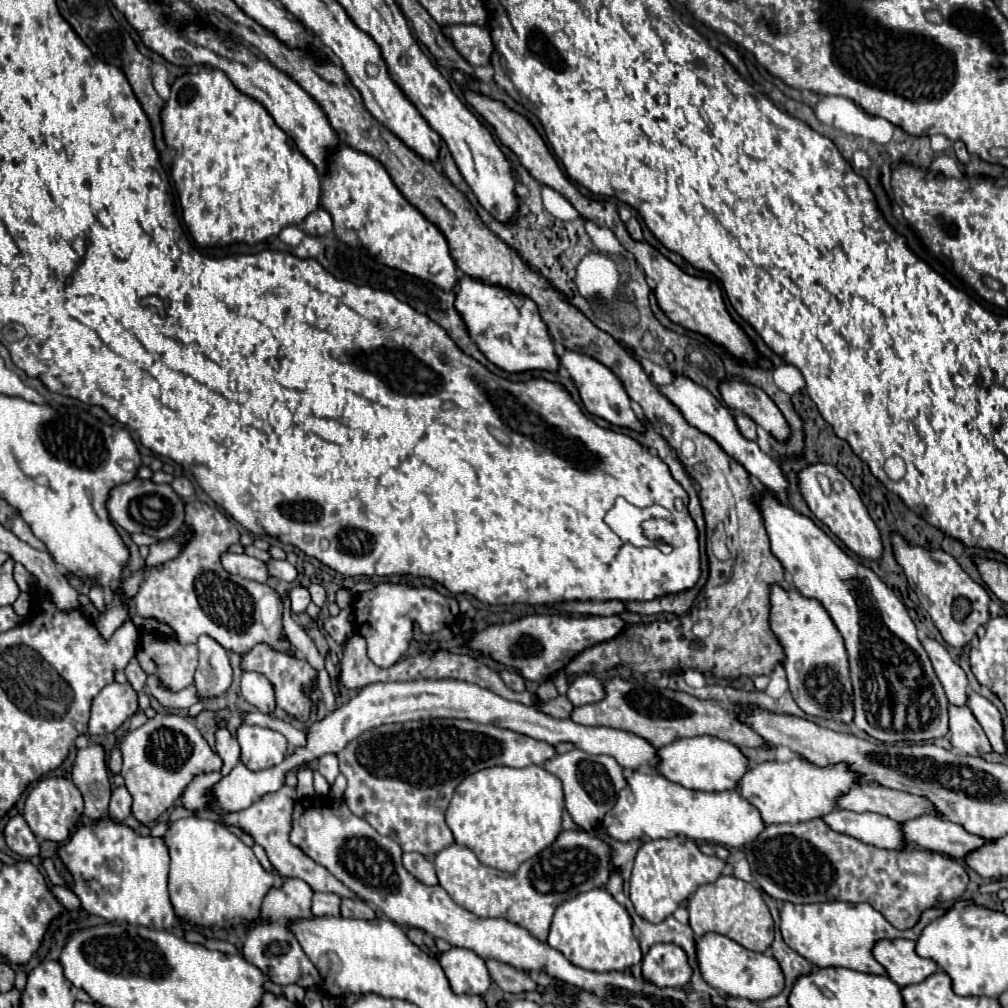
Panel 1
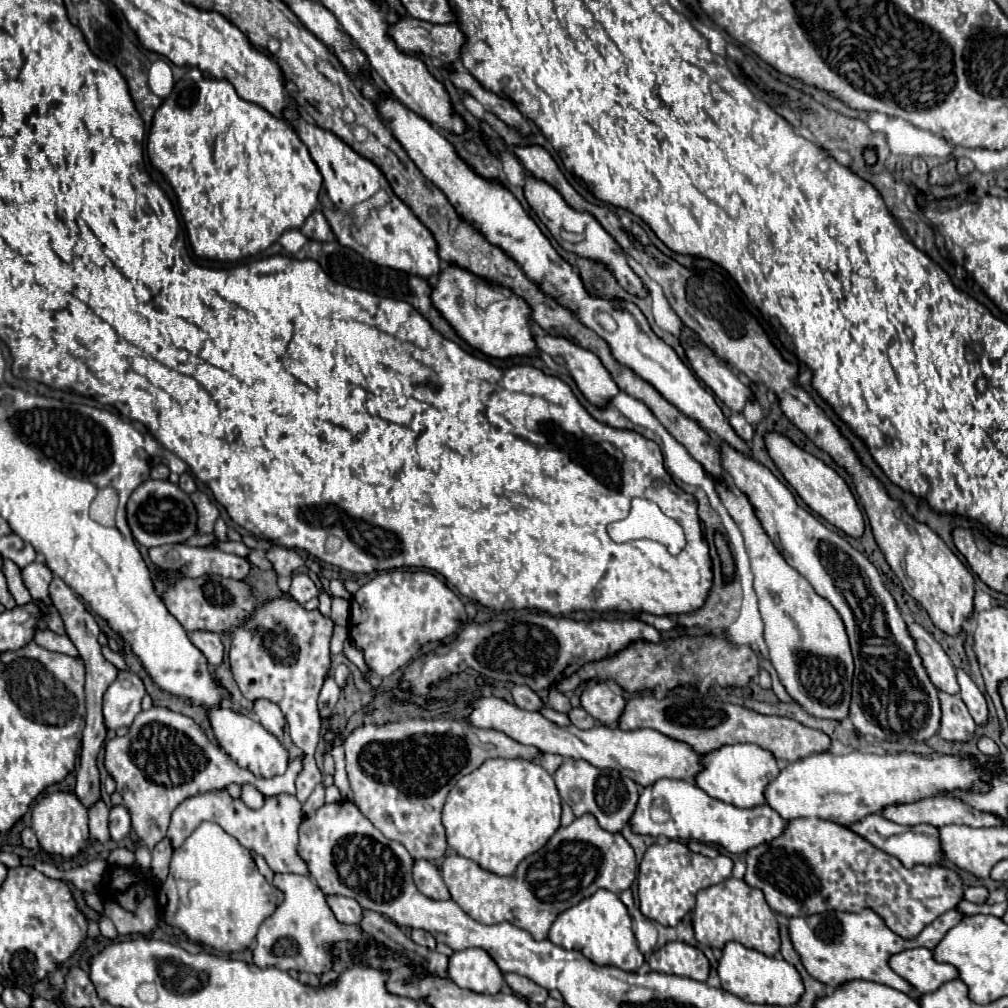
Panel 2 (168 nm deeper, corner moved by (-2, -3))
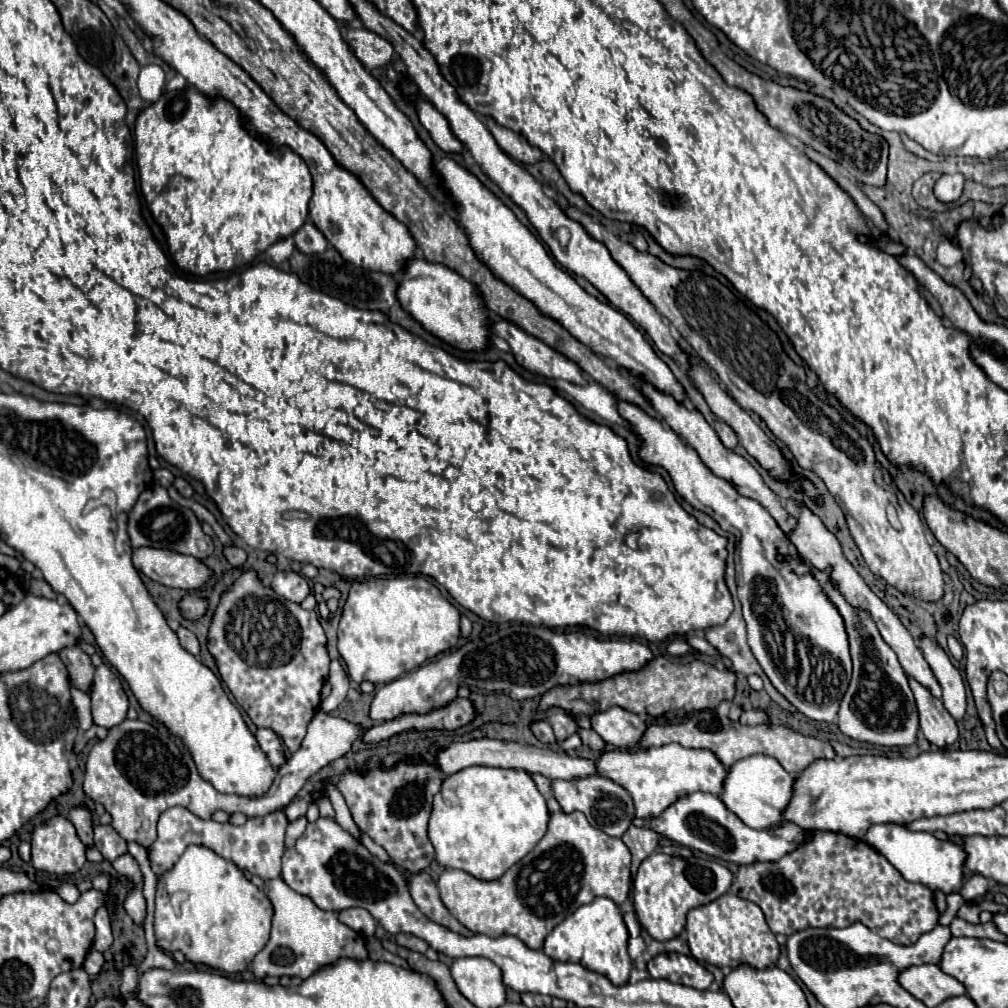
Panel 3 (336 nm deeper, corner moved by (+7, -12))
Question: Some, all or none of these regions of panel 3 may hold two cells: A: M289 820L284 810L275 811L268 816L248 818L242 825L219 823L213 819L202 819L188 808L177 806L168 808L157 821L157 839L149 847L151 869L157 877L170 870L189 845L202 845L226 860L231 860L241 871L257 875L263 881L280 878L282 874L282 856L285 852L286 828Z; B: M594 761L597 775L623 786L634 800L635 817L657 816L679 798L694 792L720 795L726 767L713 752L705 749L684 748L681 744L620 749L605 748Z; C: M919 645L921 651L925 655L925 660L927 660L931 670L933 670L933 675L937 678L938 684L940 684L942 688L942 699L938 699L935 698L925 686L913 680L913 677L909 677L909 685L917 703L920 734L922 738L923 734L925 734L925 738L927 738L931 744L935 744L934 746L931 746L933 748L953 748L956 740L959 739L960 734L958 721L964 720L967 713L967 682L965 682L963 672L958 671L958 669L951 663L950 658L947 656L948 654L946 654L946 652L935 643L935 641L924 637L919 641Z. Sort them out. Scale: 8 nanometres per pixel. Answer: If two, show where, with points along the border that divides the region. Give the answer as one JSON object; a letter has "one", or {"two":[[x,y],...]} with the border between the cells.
{"A":"one","B":"one","C":{"two":[[942,699],[944,708],[957,721]]}}

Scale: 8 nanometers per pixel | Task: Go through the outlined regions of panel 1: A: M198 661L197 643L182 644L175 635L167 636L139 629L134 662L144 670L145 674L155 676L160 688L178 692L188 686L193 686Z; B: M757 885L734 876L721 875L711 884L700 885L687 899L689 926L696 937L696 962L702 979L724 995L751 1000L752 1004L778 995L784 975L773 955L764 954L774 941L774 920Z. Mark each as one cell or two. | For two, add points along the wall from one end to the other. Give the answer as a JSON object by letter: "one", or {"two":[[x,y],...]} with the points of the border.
{"A":"one","B":{"two":[[696,938],[707,931],[716,931],[752,951],[763,953]]}}

